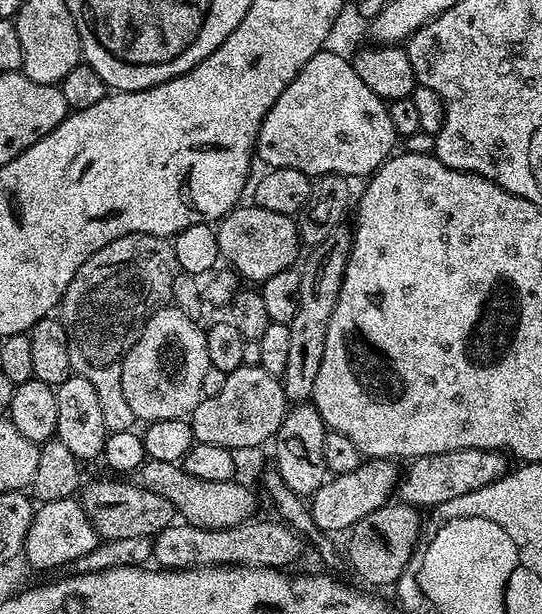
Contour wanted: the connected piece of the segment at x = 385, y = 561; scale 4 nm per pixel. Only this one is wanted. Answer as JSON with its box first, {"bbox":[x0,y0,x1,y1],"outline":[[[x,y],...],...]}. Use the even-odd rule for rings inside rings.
{"bbox":[347,502,420,587],"outline":[[[388,502],[373,513],[361,517],[351,528],[347,539],[347,559],[351,567],[371,587],[387,587],[398,584],[407,562],[417,550],[419,535],[420,508],[410,507],[408,503]]]}

